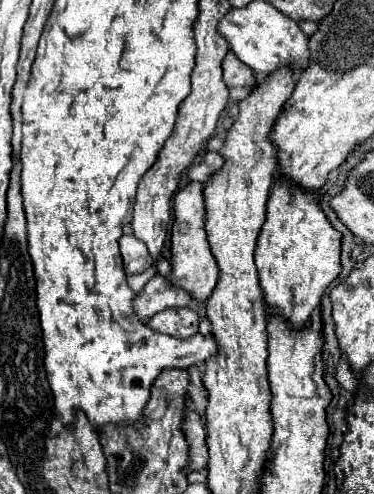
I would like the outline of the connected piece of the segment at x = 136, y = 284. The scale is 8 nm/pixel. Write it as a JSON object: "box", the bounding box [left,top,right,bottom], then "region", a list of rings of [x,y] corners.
{"box":[128,265,156,293],"region":[[[152,265],[148,271],[144,271],[142,275],[132,275],[132,277],[128,277],[128,285],[130,285],[130,289],[132,291],[136,291],[136,293],[140,293],[140,289],[146,285],[146,281],[148,279],[152,279],[156,275],[156,267]]]}

